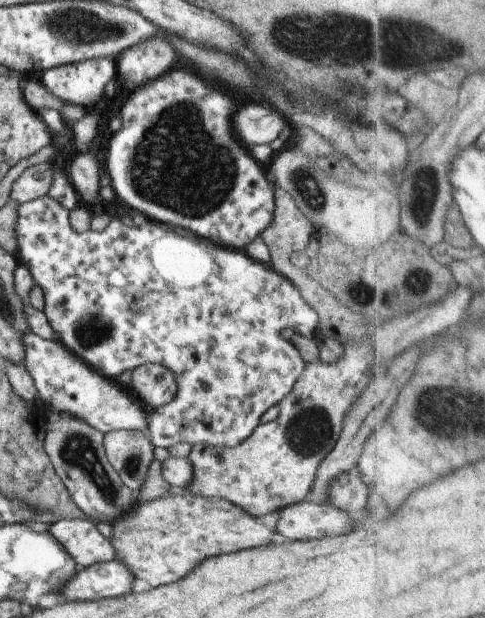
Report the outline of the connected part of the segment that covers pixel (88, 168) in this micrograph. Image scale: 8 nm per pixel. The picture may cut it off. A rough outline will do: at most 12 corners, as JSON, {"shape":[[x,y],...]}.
{"shape":[[94,151],[78,153],[68,179],[83,203],[101,189]]}

